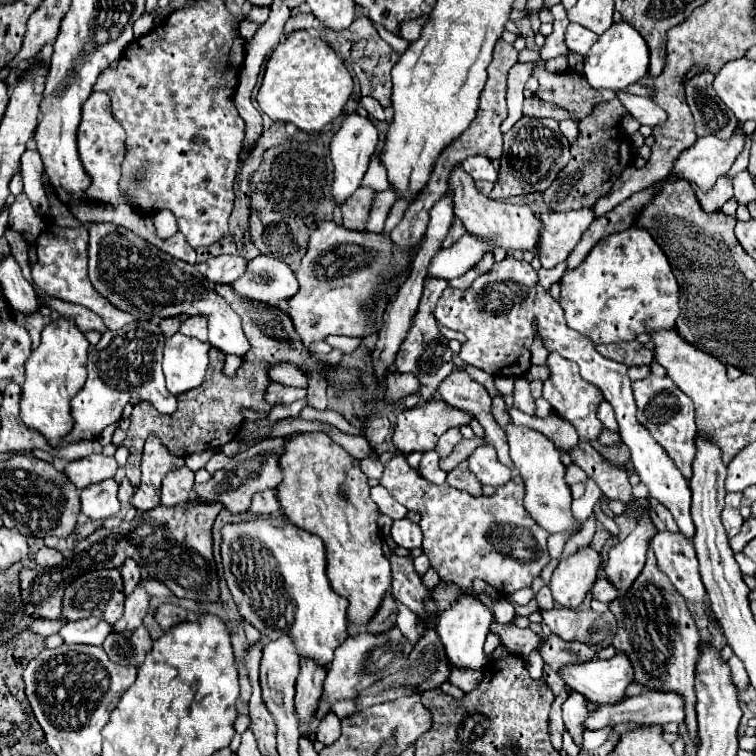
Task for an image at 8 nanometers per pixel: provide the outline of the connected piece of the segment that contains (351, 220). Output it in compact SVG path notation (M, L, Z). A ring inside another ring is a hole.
M359 187L357 193L353 193L349 197L349 201L345 201L345 205L341 207L341 215L343 215L343 227L353 231L367 231L367 219L369 213L373 209L373 201L375 201L377 191L371 187Z

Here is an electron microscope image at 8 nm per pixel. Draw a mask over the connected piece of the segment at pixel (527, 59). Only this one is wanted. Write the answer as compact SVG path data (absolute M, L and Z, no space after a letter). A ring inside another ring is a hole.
M523 49L519 53L519 63L533 65L533 77L539 79L539 89L533 93L541 101L551 101L557 105L582 105L582 113L570 112L572 119L580 121L589 116L593 109L589 105L597 105L615 97L613 91L607 89L591 89L581 73L549 73L545 69L545 61L541 59L537 49Z

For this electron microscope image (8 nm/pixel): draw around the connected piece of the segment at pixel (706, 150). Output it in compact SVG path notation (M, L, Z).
M713 135L701 137L677 157L669 177L695 183L699 189L713 189L715 181L731 169L733 161L743 151L743 145L743 135L733 135L729 141L721 141Z

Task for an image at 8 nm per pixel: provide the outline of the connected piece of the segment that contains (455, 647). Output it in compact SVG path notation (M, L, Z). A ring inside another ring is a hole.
M461 595L457 603L445 609L437 619L437 633L445 645L445 653L453 667L469 667L469 669L483 669L487 665L483 643L489 635L489 625L493 623L493 611L475 595Z

